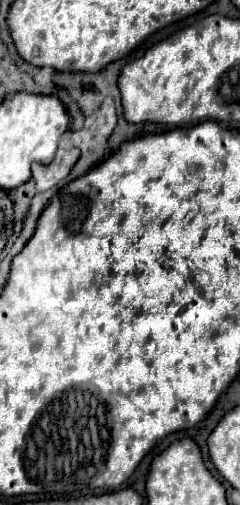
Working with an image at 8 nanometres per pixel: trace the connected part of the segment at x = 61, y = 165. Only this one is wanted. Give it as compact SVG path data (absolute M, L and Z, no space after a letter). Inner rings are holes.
M63 148L47 164L33 164L33 180L37 192L45 192L57 182L61 182L73 168L79 158L79 148Z

